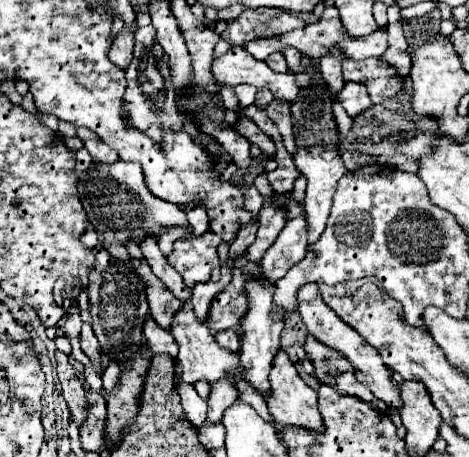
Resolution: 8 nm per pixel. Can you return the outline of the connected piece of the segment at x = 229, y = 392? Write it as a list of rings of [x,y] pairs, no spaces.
[[[223,377],[219,381],[215,381],[211,385],[211,393],[207,397],[207,405],[209,405],[209,413],[207,413],[207,421],[209,423],[221,423],[223,411],[237,401],[237,391],[235,391],[235,383],[231,383],[231,379]]]

